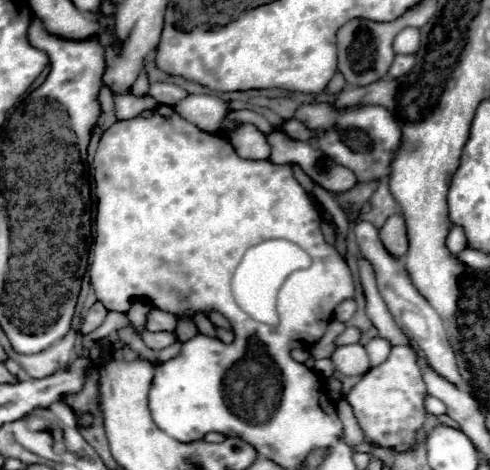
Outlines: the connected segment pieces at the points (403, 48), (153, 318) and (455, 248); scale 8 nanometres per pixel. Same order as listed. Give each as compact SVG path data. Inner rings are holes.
M416 27L402 29L394 39L394 51L400 55L414 55L420 45L420 31Z
M152 309L148 315L148 329L150 331L170 331L174 333L178 325L178 319L166 311L160 309Z
M452 227L450 229L450 233L448 233L448 237L446 237L446 247L450 249L450 253L452 255L456 255L456 253L460 253L462 249L466 249L466 237L464 237L464 231L462 231L462 227Z

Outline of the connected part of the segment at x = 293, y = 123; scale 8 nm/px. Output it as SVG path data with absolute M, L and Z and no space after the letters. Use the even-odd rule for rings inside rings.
M290 119L290 121L286 121L286 125L284 125L284 133L288 135L288 137L292 137L292 139L296 139L296 141L312 141L312 131L310 131L310 127L306 127L302 121L298 121L298 119Z

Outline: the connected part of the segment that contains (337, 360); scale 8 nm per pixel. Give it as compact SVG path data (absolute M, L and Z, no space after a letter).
M358 343L336 347L330 359L334 363L336 373L366 373L370 369L368 353Z

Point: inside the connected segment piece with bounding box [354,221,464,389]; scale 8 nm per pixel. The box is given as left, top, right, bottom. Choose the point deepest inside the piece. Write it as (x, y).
(412, 313)

